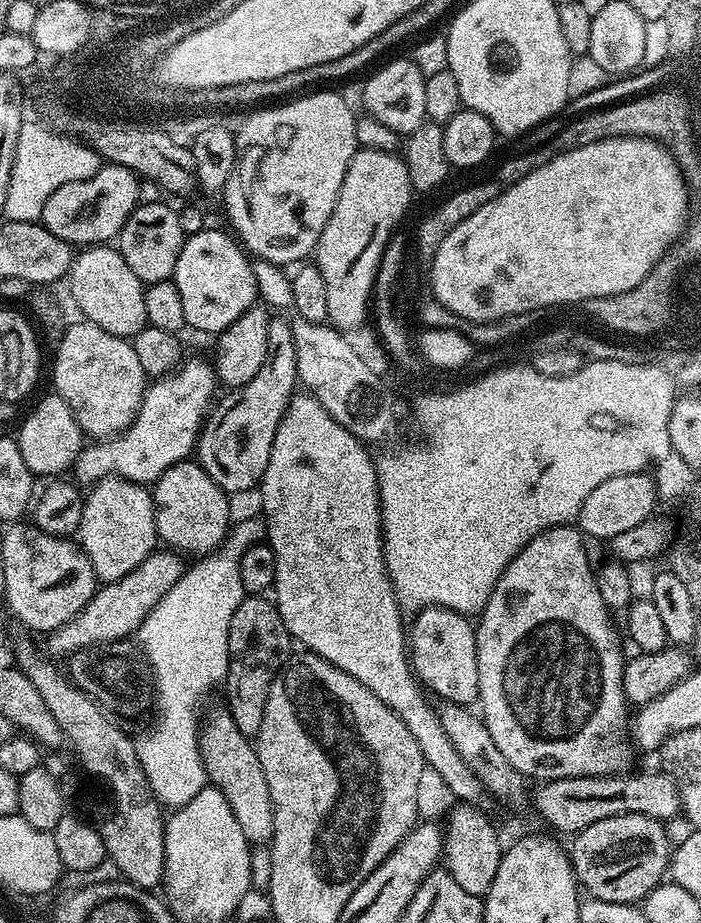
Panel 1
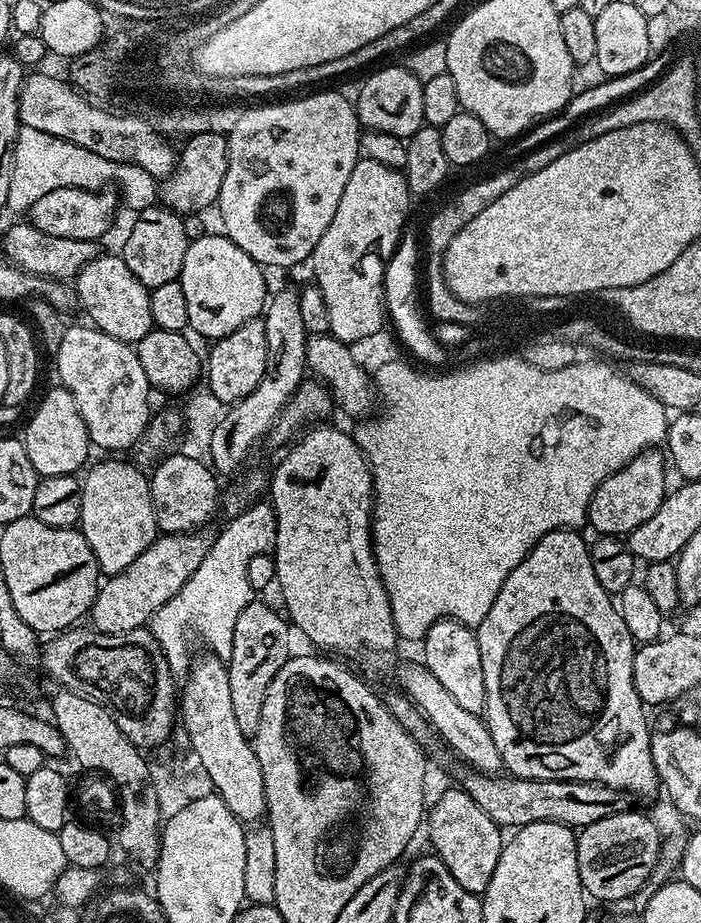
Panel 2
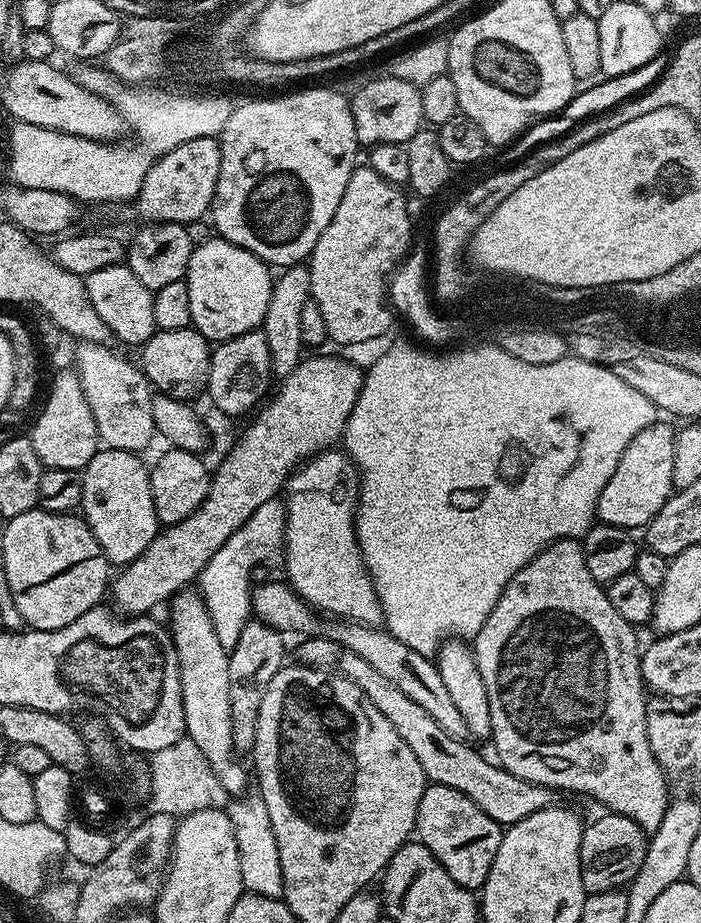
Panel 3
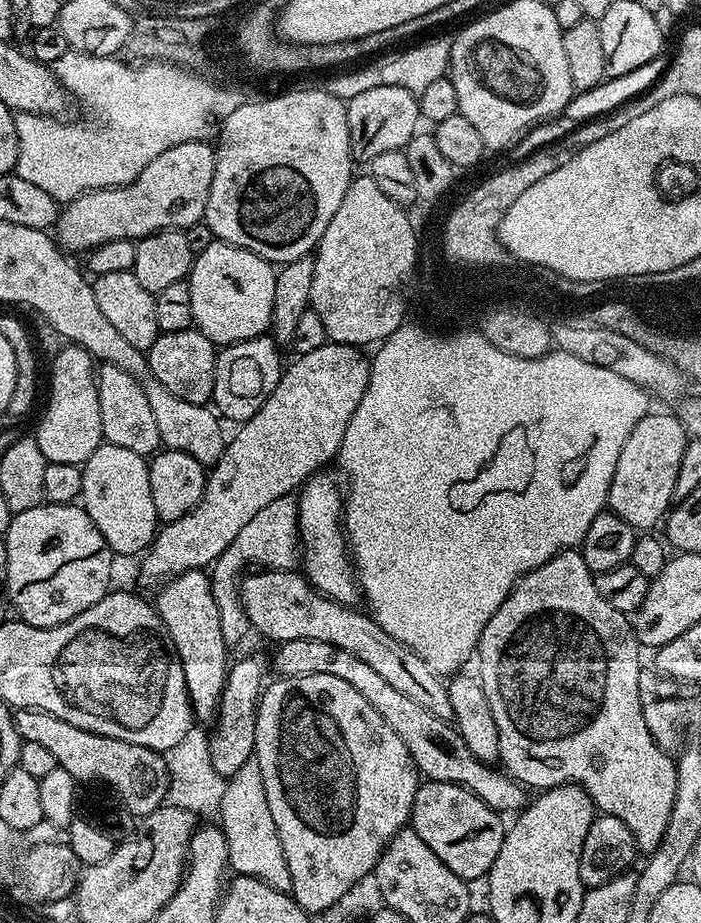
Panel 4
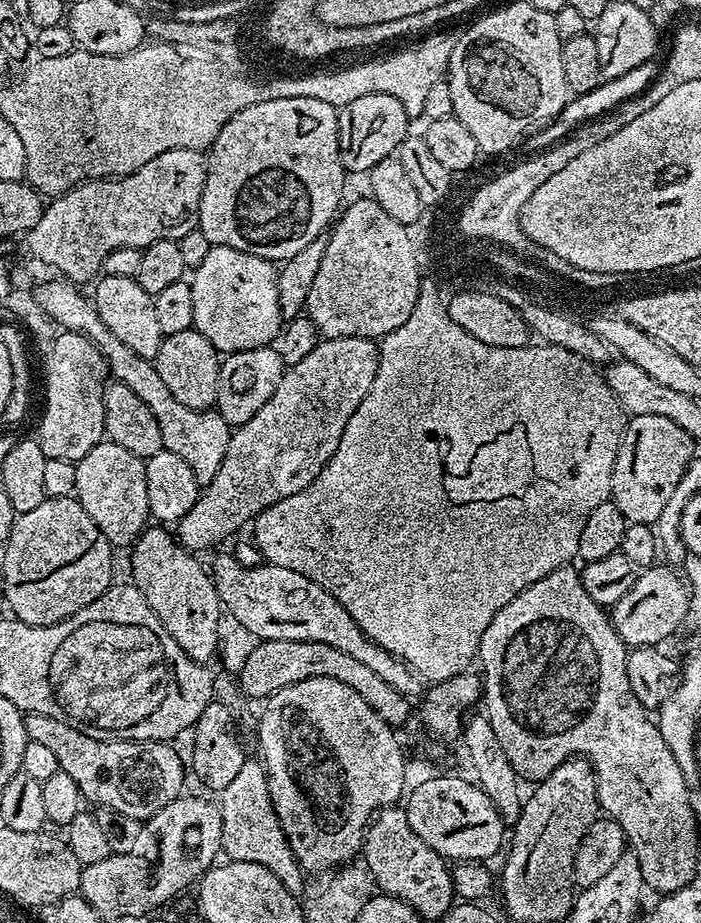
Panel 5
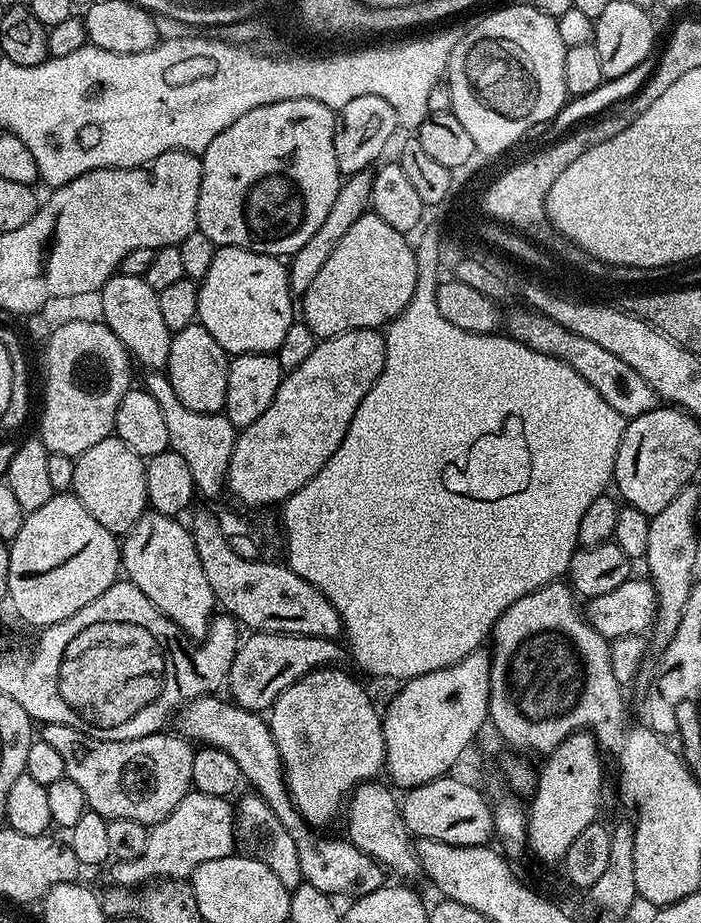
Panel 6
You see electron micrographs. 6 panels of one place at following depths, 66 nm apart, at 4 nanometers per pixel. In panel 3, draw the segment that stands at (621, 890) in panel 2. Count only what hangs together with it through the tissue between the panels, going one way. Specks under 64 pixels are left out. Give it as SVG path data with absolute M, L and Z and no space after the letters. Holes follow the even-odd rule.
M603 814L593 824L589 823L582 834L580 865L582 882L589 893L614 892L631 884L646 862L649 833L625 816Z

